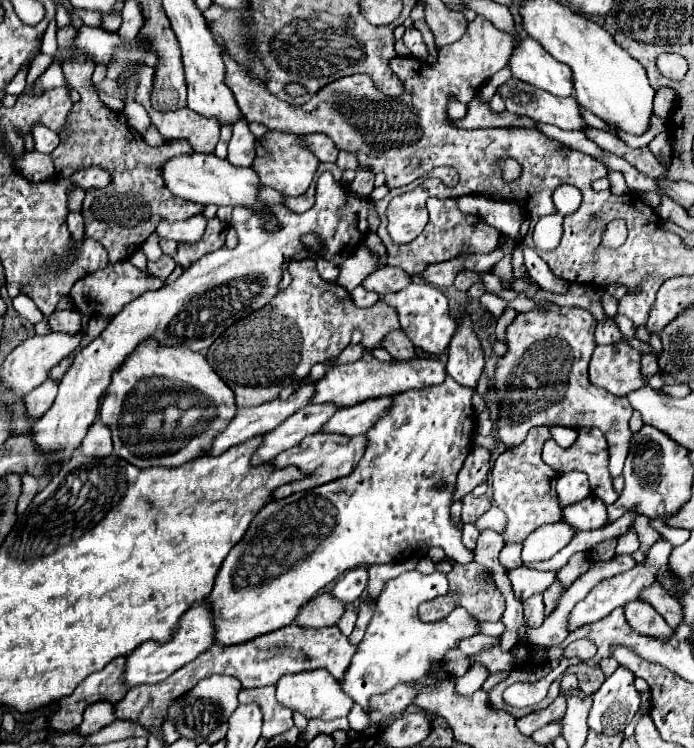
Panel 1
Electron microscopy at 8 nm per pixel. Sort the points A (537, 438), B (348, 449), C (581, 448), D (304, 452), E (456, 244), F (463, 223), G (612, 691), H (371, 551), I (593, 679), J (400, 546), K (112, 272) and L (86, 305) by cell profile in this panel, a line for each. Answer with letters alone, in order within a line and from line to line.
A
B D
C
E F
G
H J
I
K L

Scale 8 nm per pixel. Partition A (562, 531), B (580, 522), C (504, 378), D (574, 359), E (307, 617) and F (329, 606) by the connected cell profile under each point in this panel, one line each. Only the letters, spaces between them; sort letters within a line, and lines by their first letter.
A
B
C D
E F

